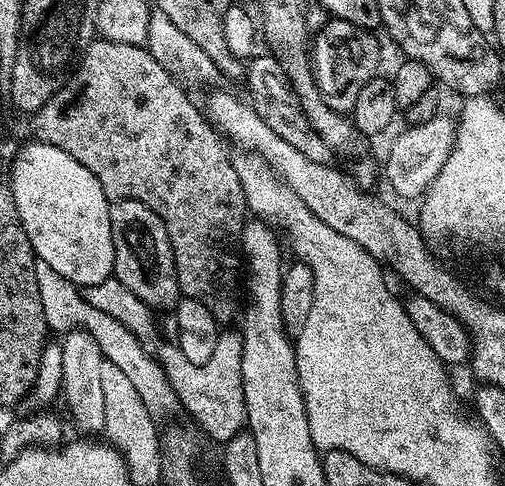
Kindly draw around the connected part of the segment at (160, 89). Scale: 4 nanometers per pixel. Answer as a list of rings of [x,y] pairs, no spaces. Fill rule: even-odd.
[[[94,39],[86,47],[86,51],[80,57],[80,63],[69,76],[68,81],[52,96],[37,113],[31,114],[32,129],[35,140],[42,144],[52,144],[61,148],[66,154],[73,156],[78,163],[82,163],[86,170],[94,175],[95,179],[102,185],[102,189],[110,202],[113,201],[140,201],[154,215],[162,219],[166,231],[170,235],[170,247],[174,251],[174,263],[178,275],[178,287],[181,294],[190,300],[197,300],[210,311],[216,322],[221,326],[228,325],[237,320],[242,309],[242,254],[240,251],[240,236],[244,230],[244,223],[249,216],[248,201],[242,191],[242,183],[238,179],[236,162],[233,154],[228,154],[225,138],[221,136],[215,125],[208,120],[205,110],[200,109],[188,98],[188,93],[175,81],[173,74],[154,55],[148,52],[143,45],[131,45],[130,43],[114,43],[103,39]]]

